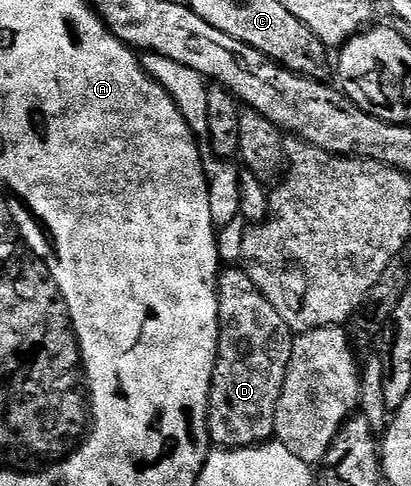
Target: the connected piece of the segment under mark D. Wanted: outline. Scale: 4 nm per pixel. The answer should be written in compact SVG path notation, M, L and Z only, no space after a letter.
M228 267L216 282L218 291L218 315L220 316L220 338L216 352L216 366L208 396L208 435L213 446L222 449L248 449L251 445L263 445L273 440L276 428L274 415L282 387L286 383L286 371L290 367L290 355L294 334L292 328L274 311L274 307L254 287L243 268Z

